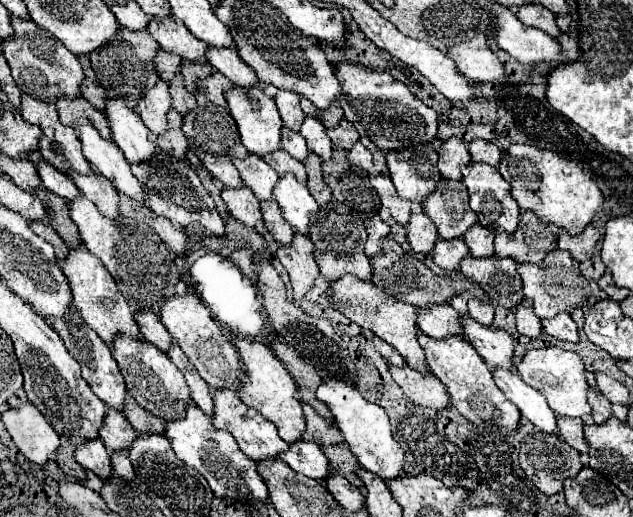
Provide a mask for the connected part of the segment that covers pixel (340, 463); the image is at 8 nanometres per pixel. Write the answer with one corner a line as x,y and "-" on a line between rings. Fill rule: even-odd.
332,445
332,447
324,447
322,451
330,461
332,473
336,475
346,477
360,469
360,463
356,461
356,457
352,457
352,451
348,449
348,445

